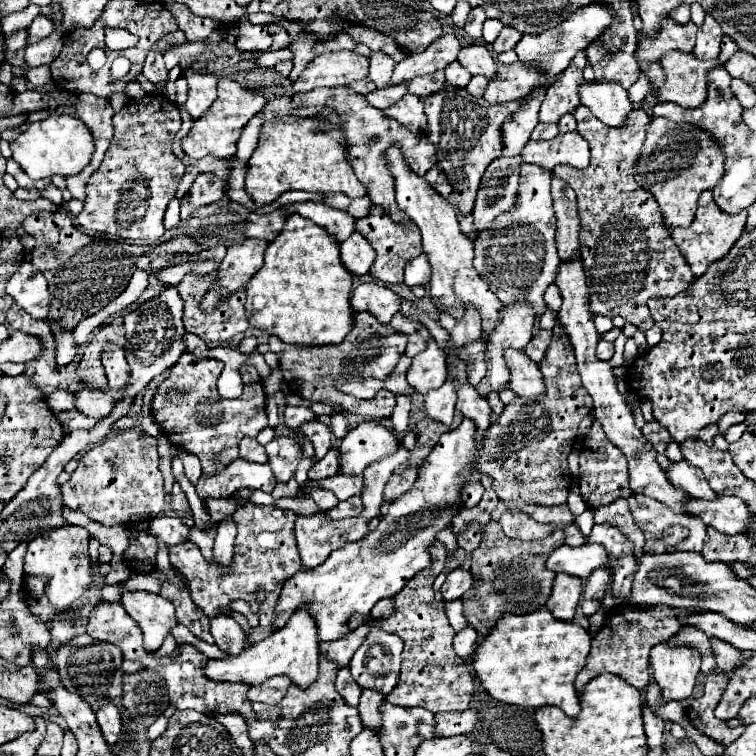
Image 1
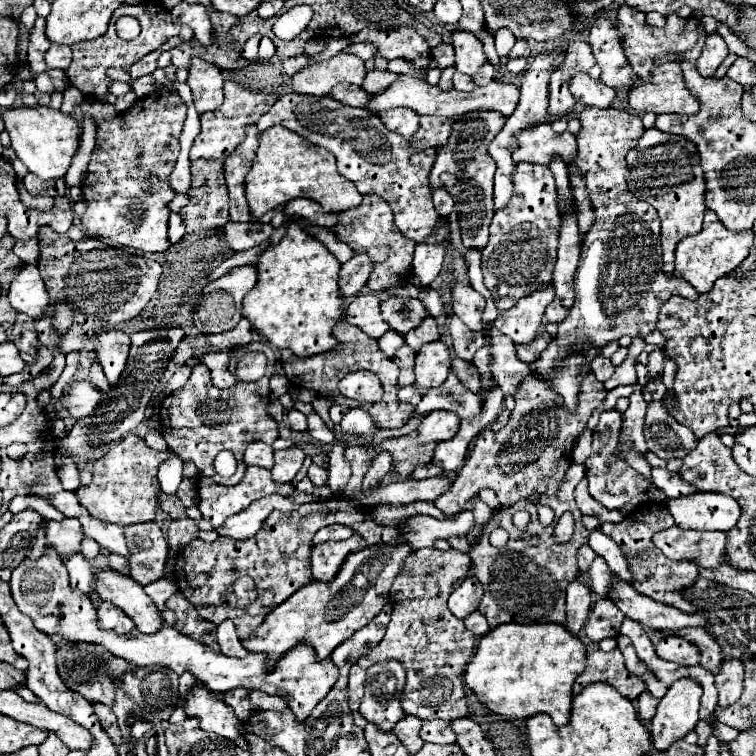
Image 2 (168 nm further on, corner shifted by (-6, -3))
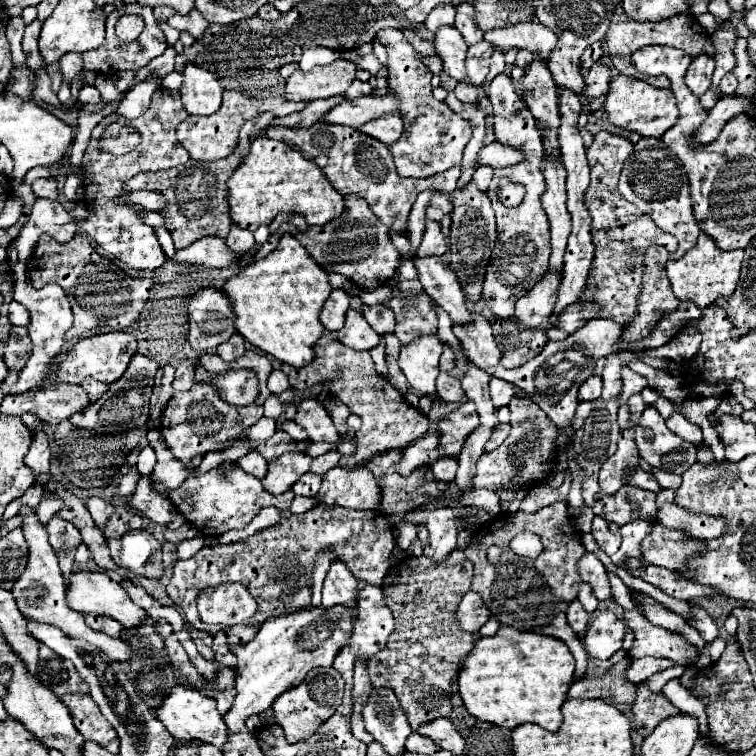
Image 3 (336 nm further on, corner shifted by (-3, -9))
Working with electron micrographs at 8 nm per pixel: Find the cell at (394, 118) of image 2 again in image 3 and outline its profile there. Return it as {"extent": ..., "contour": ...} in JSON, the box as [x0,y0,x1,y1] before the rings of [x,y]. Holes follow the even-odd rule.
{"extent":[360,115,404,145],"contour":[[[382,115],[378,119],[368,121],[366,125],[360,127],[360,131],[364,131],[366,135],[380,139],[386,145],[396,143],[396,139],[400,139],[402,131],[404,131],[404,123],[400,119],[400,115]]]}

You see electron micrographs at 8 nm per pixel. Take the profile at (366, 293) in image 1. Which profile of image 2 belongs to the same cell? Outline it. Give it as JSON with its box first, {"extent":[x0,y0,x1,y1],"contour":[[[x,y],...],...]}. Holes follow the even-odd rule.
{"extent":[345,295,389,339],"contour":[[[375,295],[355,297],[345,309],[345,321],[363,329],[363,333],[367,333],[373,339],[379,339],[389,329],[389,325],[381,317],[379,299]]]}

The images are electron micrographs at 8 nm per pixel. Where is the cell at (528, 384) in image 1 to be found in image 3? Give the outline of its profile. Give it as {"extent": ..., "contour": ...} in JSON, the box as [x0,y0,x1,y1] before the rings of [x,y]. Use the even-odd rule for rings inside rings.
{"extent":[452,313,500,369],"contour":[[[474,313],[472,321],[466,325],[454,325],[452,327],[454,335],[460,339],[460,343],[466,349],[468,359],[480,367],[480,369],[490,369],[500,363],[500,347],[496,343],[496,337],[492,333],[492,323]]]}

